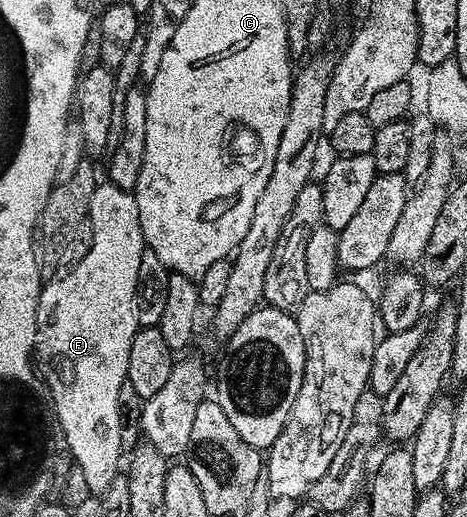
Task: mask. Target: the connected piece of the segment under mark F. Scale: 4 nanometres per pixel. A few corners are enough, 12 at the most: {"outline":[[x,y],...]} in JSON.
{"outline":[[132,191],[47,290],[35,354],[92,495],[121,470],[117,397],[145,249]]}

